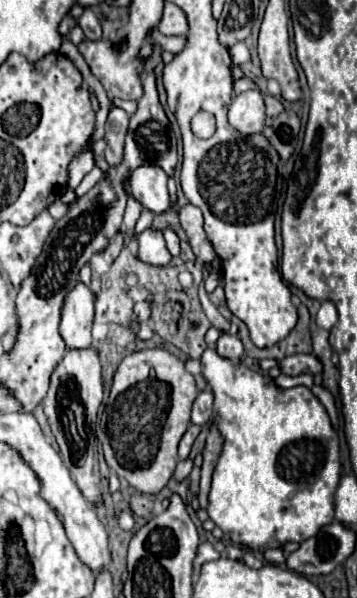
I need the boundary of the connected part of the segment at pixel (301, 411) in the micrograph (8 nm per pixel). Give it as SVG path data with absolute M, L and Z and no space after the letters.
M206 347L200 363L202 375L214 393L214 421L224 437L208 495L210 519L224 531L226 539L234 545L246 545L252 551L282 549L290 541L302 543L316 535L320 527L334 521L334 491L340 481L338 435L322 403L308 387L276 387L266 373L224 359L214 347Z

